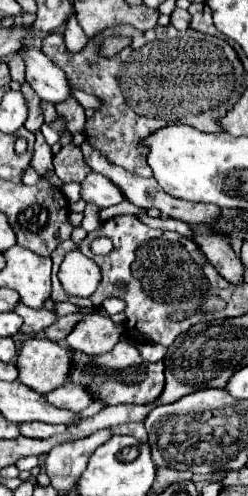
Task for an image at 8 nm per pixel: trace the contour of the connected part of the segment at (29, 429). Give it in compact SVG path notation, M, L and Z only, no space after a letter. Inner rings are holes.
M43 422L21 424L21 434L27 438L49 438L49 436L55 436L65 430L67 430L67 426L63 426L63 424L43 424Z

